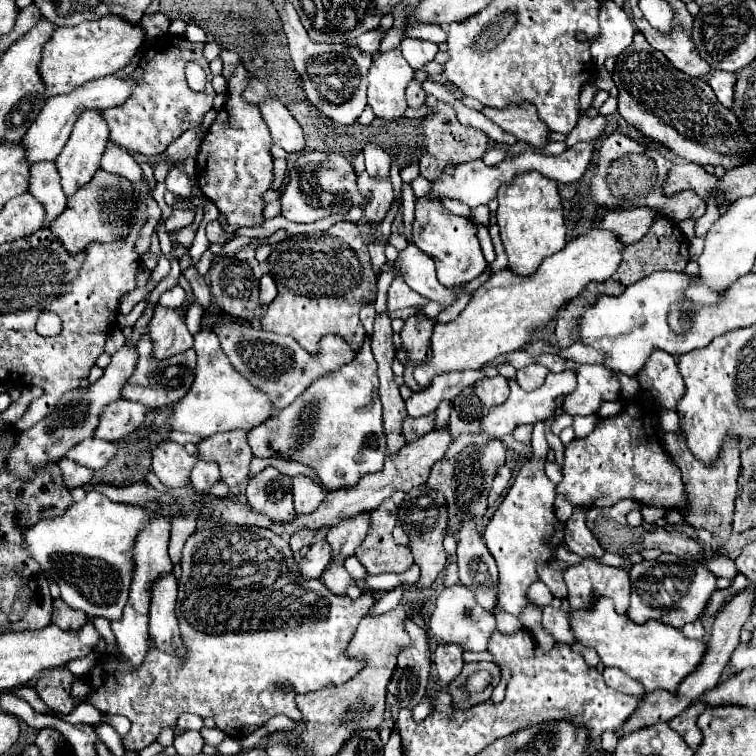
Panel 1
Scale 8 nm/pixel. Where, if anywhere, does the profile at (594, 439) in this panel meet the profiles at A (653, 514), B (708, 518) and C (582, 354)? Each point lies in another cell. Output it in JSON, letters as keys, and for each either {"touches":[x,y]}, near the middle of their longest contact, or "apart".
{"A":{"touches":[655,506]},"B":{"touches":[676,464]},"C":"apart"}

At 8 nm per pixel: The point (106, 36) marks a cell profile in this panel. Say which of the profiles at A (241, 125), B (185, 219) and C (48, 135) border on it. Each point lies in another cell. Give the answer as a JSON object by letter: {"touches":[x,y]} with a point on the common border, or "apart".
{"A":"apart","B":"apart","C":{"touches":[80,85]}}

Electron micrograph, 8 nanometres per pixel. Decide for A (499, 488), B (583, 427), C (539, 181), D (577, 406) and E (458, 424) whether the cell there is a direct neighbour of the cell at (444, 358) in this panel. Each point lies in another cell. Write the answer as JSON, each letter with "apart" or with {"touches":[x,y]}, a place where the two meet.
{"A":"apart","B":"apart","C":{"touches":[538,265]},"D":"apart","E":"apart"}

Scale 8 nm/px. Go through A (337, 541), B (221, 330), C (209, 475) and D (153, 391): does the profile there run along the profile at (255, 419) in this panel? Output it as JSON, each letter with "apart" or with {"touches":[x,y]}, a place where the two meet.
{"A":"apart","B":{"touches":[239,372]},"C":"apart","D":{"touches":[193,378]}}

